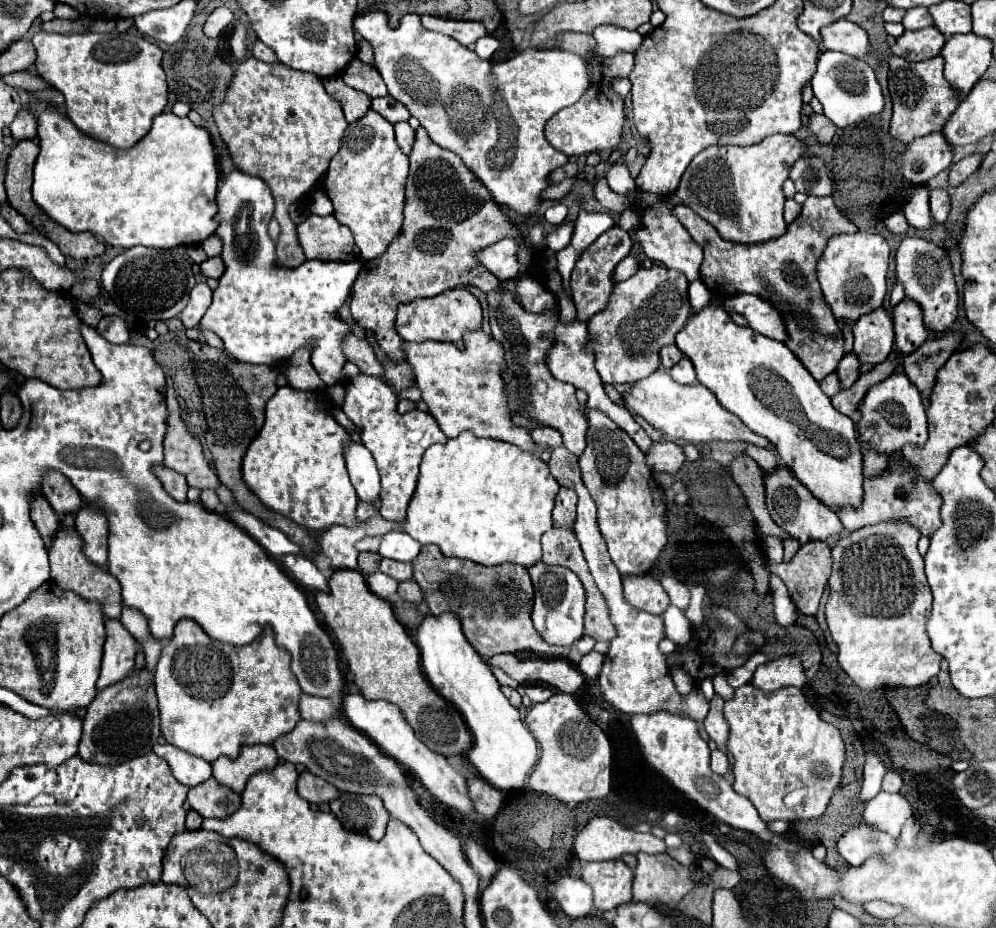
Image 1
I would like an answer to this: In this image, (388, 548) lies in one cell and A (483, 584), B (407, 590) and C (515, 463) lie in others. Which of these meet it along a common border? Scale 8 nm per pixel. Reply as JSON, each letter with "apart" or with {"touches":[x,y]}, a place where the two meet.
{"A":{"touches":[417,554]},"B":"apart","C":{"touches":[405,532]}}

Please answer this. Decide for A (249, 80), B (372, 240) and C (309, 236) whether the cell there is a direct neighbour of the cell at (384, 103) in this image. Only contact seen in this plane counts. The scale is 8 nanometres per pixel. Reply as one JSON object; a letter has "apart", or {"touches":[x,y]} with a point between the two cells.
{"A":"apart","B":{"touches":[382,116]},"C":"apart"}

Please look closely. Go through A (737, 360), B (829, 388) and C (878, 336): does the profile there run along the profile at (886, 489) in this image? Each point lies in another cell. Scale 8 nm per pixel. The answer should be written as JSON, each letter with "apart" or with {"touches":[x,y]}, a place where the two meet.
{"A":{"touches":[861,499]},"B":"apart","C":"apart"}

